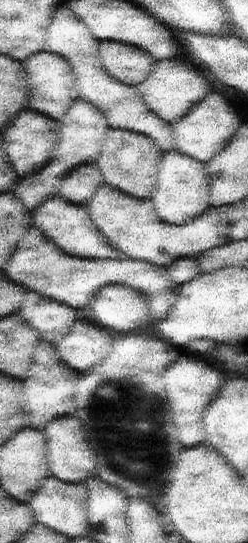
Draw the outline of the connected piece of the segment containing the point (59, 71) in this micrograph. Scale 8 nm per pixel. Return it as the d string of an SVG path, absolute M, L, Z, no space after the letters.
M47 51L38 52L24 63L28 66L29 80L32 80L33 83L30 108L55 120L60 119L63 114L67 114L71 103L79 98L79 83L77 73L73 70L73 64L70 64L65 56Z

